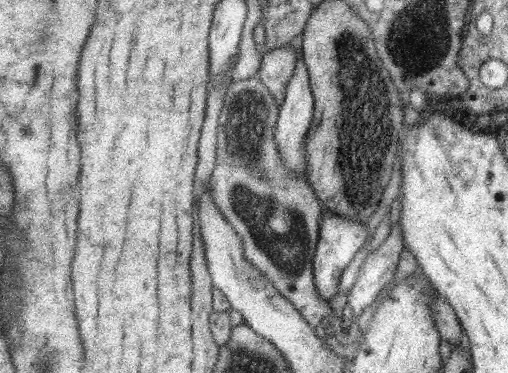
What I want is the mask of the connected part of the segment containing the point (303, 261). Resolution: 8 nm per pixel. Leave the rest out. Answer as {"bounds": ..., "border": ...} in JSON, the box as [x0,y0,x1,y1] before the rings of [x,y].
{"bounds":[209,76,329,330],"border":[[[258,76],[233,82],[225,93],[224,106],[218,118],[216,166],[209,180],[212,202],[241,239],[245,260],[267,276],[276,291],[298,309],[308,324],[322,330],[322,318],[327,316],[329,306],[314,285],[313,259],[319,242],[323,205],[306,179],[302,175],[298,177],[284,165],[274,141],[279,107]]]}

